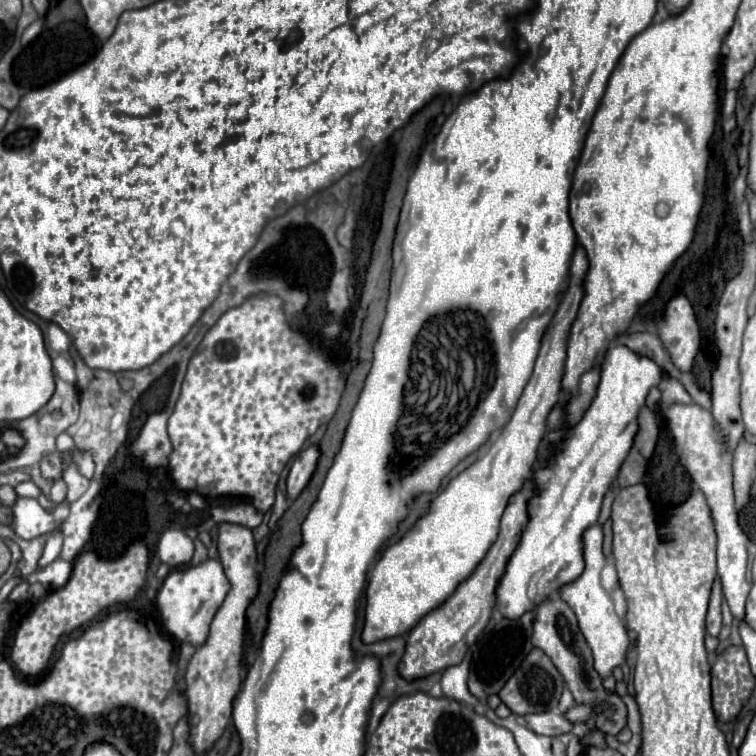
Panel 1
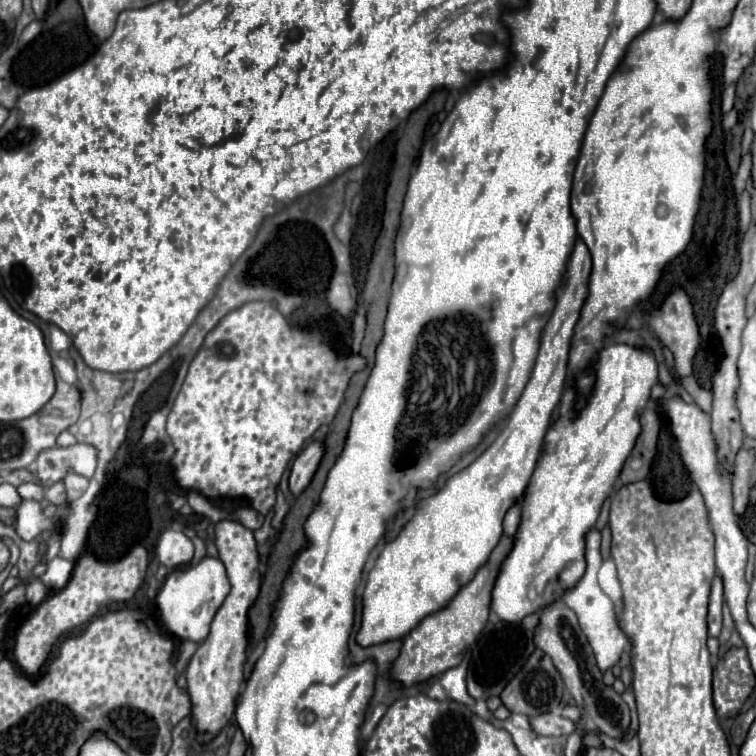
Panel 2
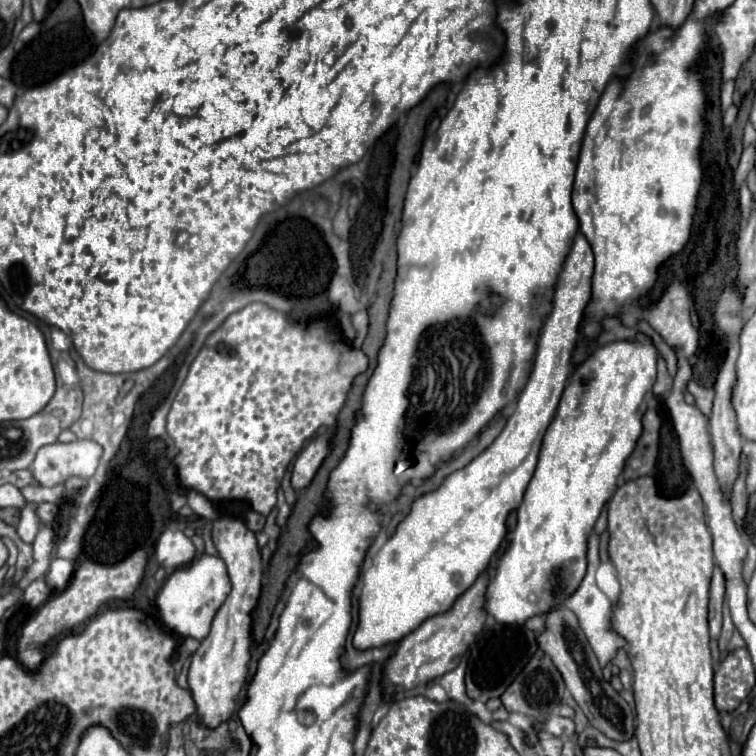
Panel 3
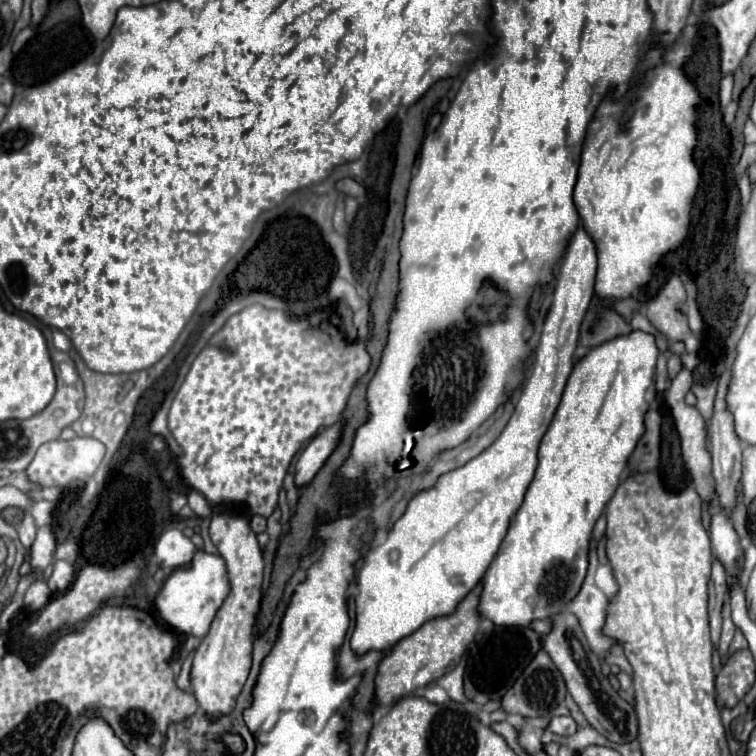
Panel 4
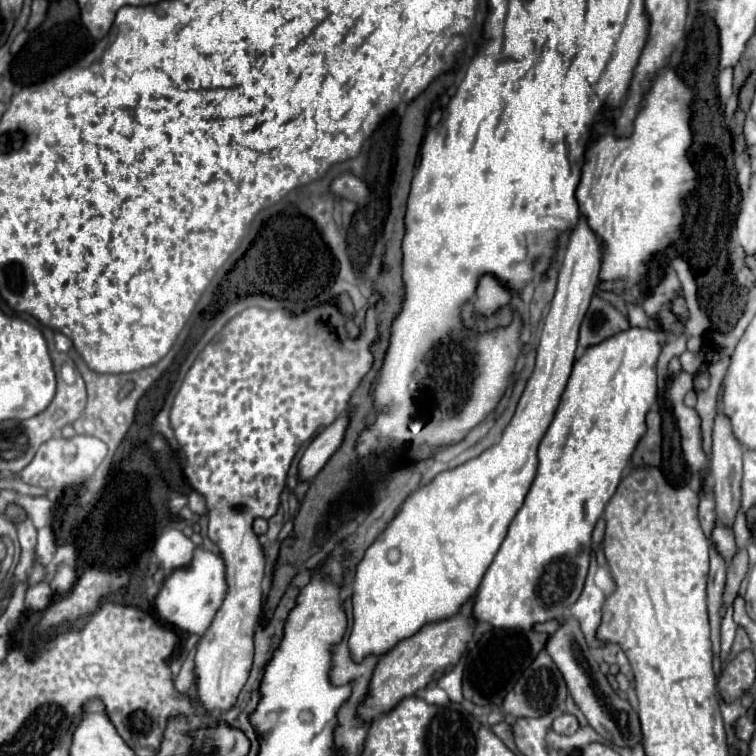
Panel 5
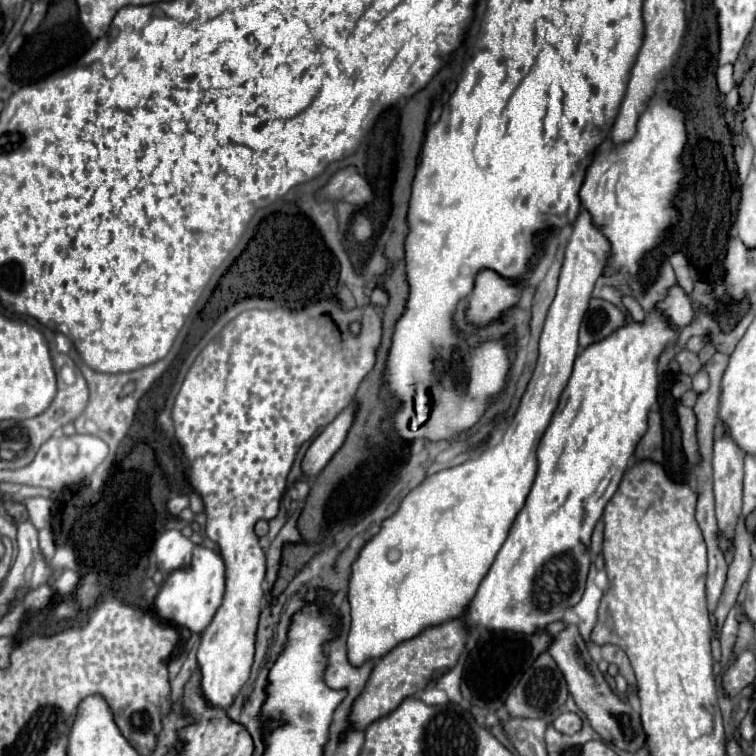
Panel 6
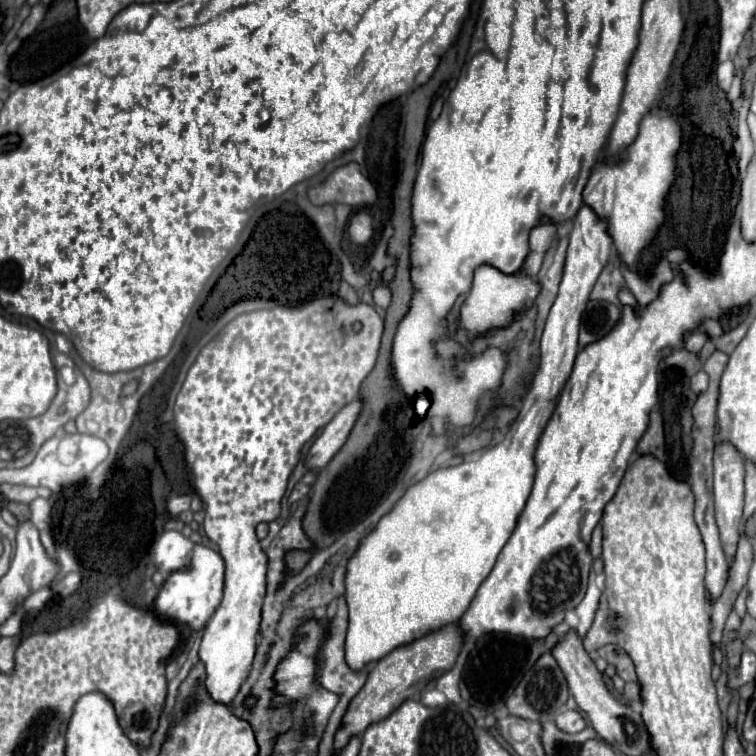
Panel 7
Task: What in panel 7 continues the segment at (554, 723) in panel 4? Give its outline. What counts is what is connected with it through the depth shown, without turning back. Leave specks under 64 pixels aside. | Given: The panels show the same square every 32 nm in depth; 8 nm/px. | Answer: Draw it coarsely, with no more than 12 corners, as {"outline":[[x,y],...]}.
{"outline":[[564,710],[556,716],[556,726],[562,732],[576,734],[586,726],[586,720]]}

